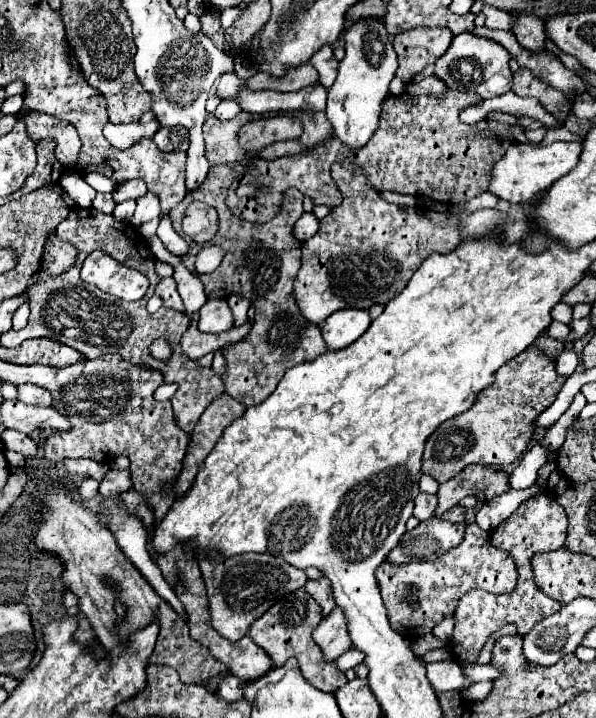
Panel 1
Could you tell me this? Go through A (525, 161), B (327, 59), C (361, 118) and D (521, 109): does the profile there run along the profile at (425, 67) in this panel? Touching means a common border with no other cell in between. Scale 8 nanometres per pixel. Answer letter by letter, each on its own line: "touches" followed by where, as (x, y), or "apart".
A: apart
B: apart
C: touches (397, 58)
D: apart

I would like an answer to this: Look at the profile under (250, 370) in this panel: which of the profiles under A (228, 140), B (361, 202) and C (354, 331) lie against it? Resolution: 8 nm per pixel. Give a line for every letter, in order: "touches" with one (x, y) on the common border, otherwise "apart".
A: touches (240, 145)
B: touches (293, 293)
C: touches (323, 337)

